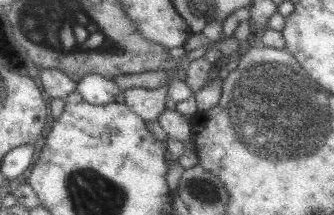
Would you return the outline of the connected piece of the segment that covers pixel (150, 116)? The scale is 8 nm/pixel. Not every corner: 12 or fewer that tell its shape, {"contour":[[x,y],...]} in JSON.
{"contour":[[169,86],[128,88],[125,103],[145,122],[166,109]]}

